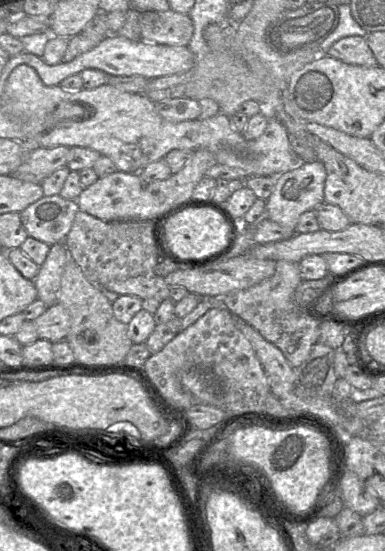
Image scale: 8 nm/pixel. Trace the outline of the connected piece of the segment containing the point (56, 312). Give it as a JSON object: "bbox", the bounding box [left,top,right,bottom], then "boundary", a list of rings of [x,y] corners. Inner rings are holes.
{"bbox":[34,302,71,343],"boundary":[[[58,302],[47,307],[46,311],[34,321],[39,339],[57,343],[66,339],[70,327],[71,316]]]}

